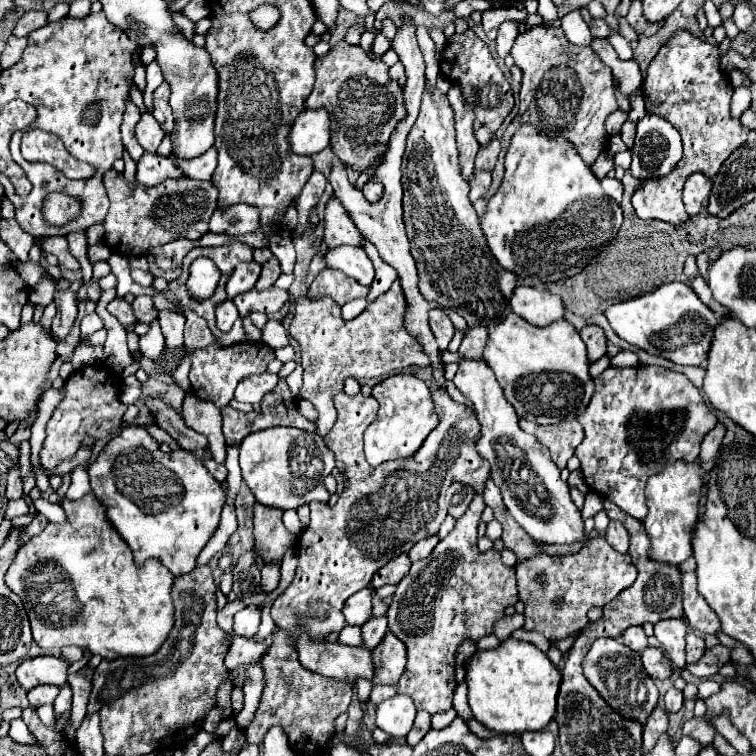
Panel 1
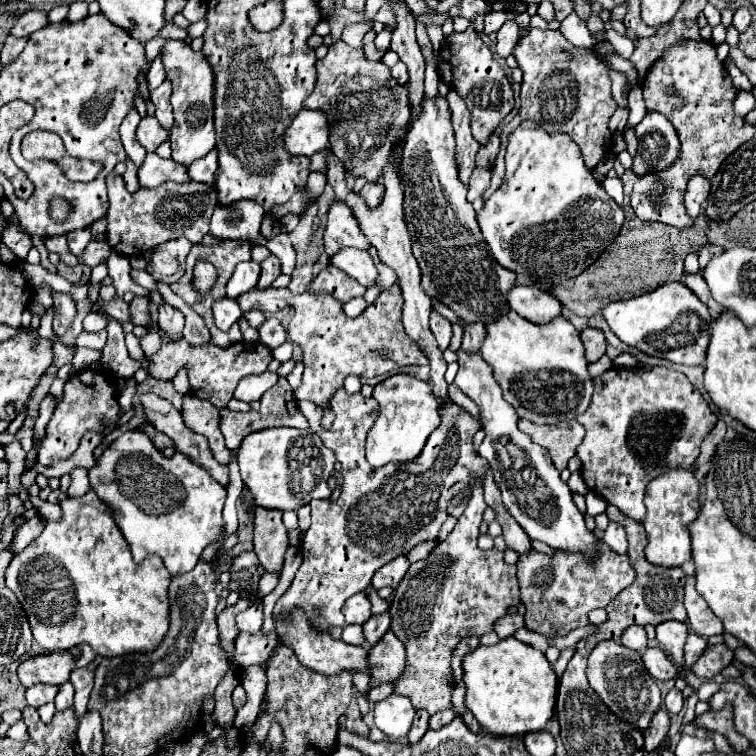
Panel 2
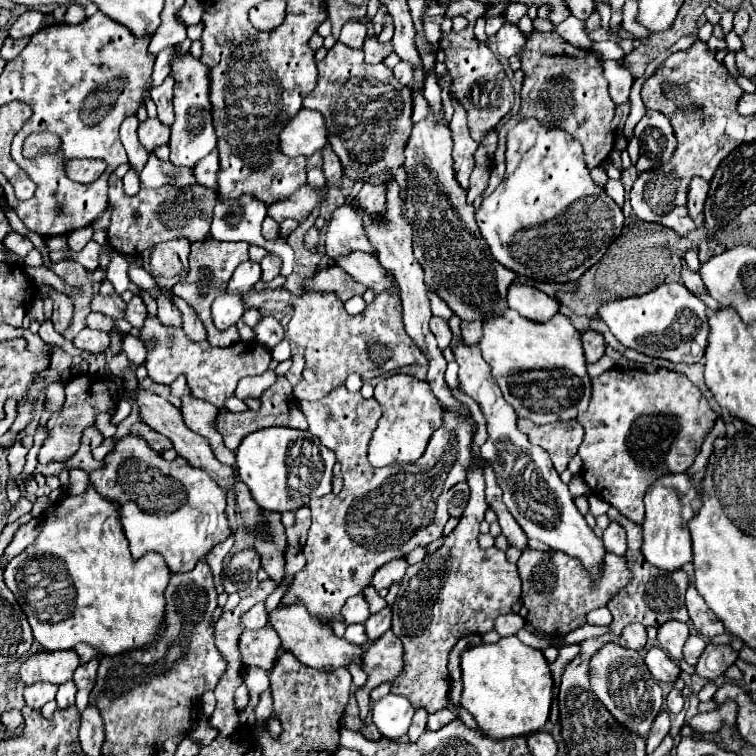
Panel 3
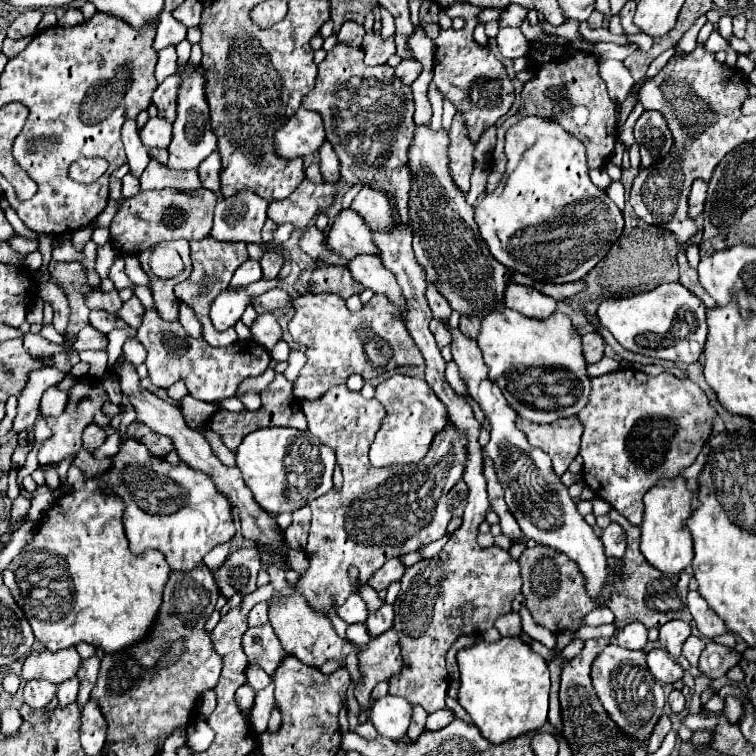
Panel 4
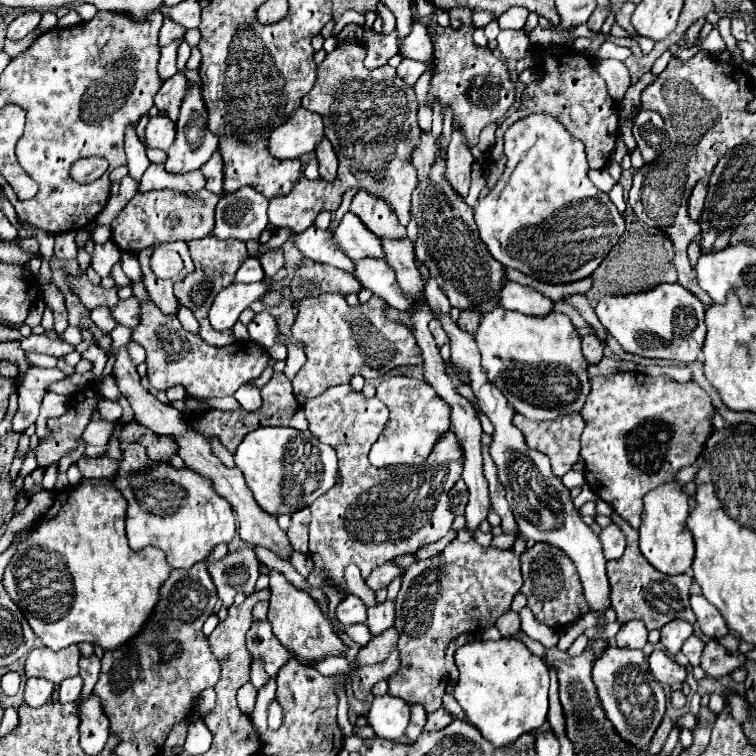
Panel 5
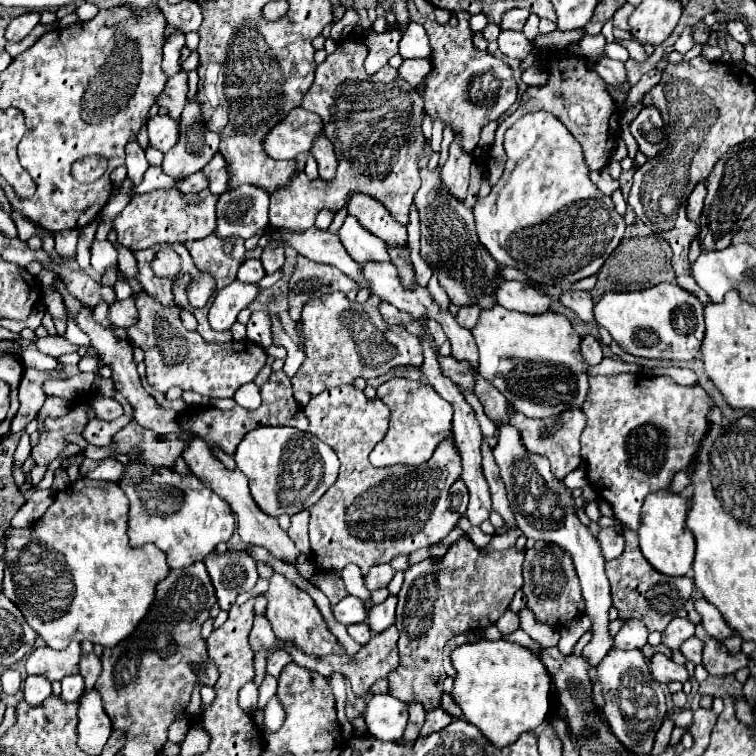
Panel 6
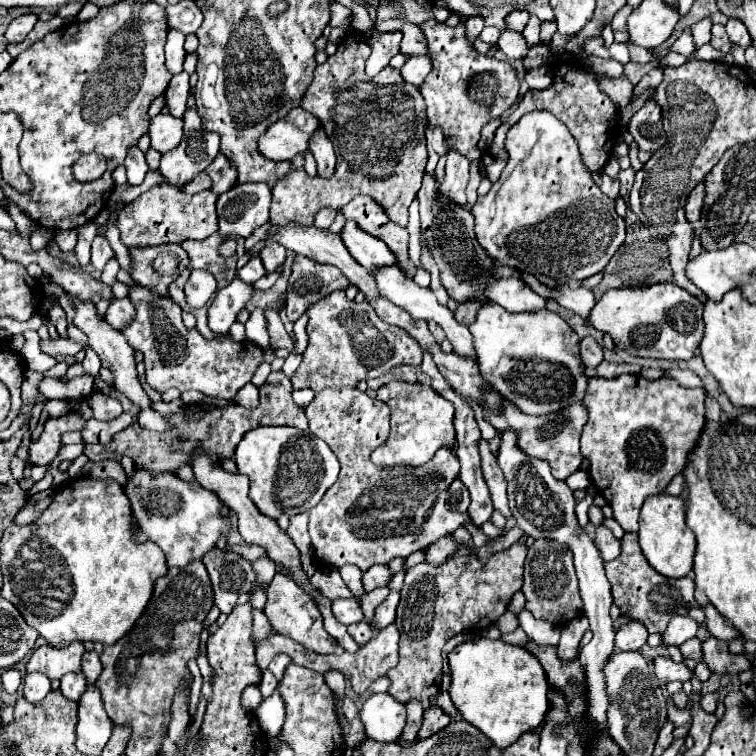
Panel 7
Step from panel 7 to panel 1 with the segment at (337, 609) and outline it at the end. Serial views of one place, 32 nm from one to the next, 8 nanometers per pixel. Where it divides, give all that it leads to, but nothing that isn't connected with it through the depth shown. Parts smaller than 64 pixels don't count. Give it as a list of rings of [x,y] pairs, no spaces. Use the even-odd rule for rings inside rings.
[[[362,588],[360,592],[352,594],[346,602],[344,602],[344,616],[346,616],[346,624],[354,624],[354,626],[362,626],[370,616],[372,616],[372,594],[374,588]]]

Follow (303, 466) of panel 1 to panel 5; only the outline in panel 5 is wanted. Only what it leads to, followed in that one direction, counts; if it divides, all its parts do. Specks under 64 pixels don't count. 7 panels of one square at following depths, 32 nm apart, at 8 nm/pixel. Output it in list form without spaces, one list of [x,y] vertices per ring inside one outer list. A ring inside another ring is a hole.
[[[258,428],[240,442],[234,458],[258,506],[272,516],[280,516],[310,506],[320,494],[326,494],[334,486],[338,464],[336,454],[332,452],[332,448],[328,450],[322,446],[308,430]]]

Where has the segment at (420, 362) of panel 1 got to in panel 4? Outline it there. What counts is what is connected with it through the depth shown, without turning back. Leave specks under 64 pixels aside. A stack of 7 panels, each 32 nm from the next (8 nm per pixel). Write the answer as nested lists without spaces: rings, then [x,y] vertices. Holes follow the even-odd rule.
[[[276,288],[276,290],[268,290],[268,292],[260,294],[260,296],[254,296],[250,300],[250,306],[260,306],[260,308],[272,312],[272,310],[284,308],[288,302],[290,302],[288,292],[284,292],[282,288]],[[332,294],[294,296],[292,306],[296,314],[288,324],[288,332],[296,344],[306,348],[308,358],[298,380],[294,382],[294,396],[298,400],[318,400],[332,386],[344,384],[350,374],[360,374],[364,380],[372,380],[380,372],[394,370],[398,366],[424,364],[422,352],[416,348],[414,340],[404,328],[400,308],[394,306],[388,296],[374,294],[374,298],[356,314],[348,312],[344,300]],[[368,340],[372,340],[372,344],[376,346],[370,356],[364,350],[364,344]],[[374,362],[382,368],[376,368]]]

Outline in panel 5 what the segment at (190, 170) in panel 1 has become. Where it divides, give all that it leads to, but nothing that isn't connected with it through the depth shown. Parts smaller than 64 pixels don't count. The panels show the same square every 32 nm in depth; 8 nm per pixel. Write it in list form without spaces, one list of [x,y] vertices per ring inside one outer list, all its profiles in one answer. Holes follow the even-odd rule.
[[[214,152],[212,158],[206,164],[202,164],[200,172],[206,178],[206,190],[214,194],[222,194],[222,158],[218,152]]]

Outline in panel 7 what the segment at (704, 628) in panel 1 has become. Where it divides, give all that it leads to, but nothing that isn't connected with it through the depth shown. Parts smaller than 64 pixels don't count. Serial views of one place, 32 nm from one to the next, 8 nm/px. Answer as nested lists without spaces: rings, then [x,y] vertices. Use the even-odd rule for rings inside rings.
[[[702,604],[700,608],[704,610],[706,630],[710,632],[710,636],[714,636],[718,640],[732,640],[738,636],[738,630],[734,626],[730,626],[712,604]]]

